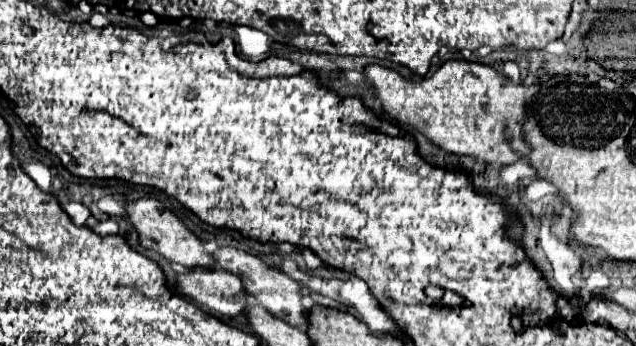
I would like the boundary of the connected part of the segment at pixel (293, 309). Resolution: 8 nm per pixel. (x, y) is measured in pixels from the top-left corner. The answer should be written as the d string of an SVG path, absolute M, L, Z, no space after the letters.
M219 247L217 253L213 255L219 263L221 269L227 269L229 273L235 273L243 279L243 287L245 291L259 299L261 305L271 311L273 315L277 315L279 319L291 323L293 327L301 327L301 329L307 329L307 307L303 305L301 301L301 285L291 279L287 273L283 273L281 269L275 269L271 265L267 265L263 259L255 257L255 255L249 255L245 251L239 251L239 249L233 249L233 247Z

